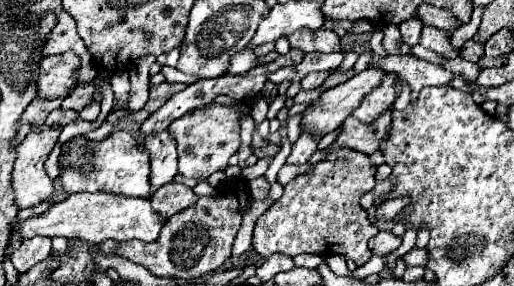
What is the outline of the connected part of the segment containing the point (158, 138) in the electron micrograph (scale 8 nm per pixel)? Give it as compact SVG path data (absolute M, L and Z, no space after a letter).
M160 131L144 139L144 147L152 159L152 191L170 183L176 175L176 141L170 131Z

